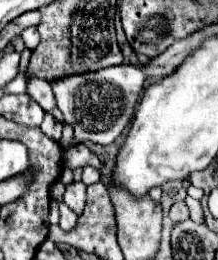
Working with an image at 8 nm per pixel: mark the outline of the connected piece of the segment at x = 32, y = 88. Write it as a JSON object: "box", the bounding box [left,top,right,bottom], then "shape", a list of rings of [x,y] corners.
{"box":[26,78,60,114],"shape":[[[28,78],[28,90],[26,94],[30,98],[34,98],[48,114],[60,114],[56,102],[54,102],[54,92],[52,92],[52,86],[44,80],[38,80],[38,78]]]}

